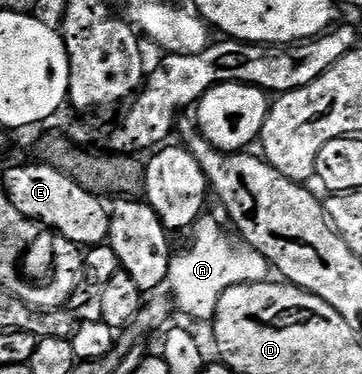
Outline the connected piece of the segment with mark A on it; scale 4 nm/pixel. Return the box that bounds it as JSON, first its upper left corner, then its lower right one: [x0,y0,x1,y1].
[166,217,270,321]

